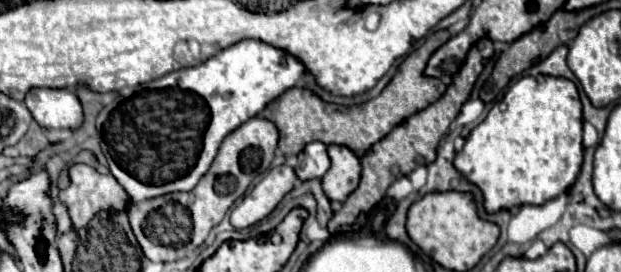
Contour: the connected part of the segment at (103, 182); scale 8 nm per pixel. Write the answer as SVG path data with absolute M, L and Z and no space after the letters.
M73 164L69 168L69 178L71 178L71 186L61 190L61 200L67 204L75 228L85 226L101 210L123 210L129 206L127 192L115 180L113 174L99 174L95 168L87 164Z

